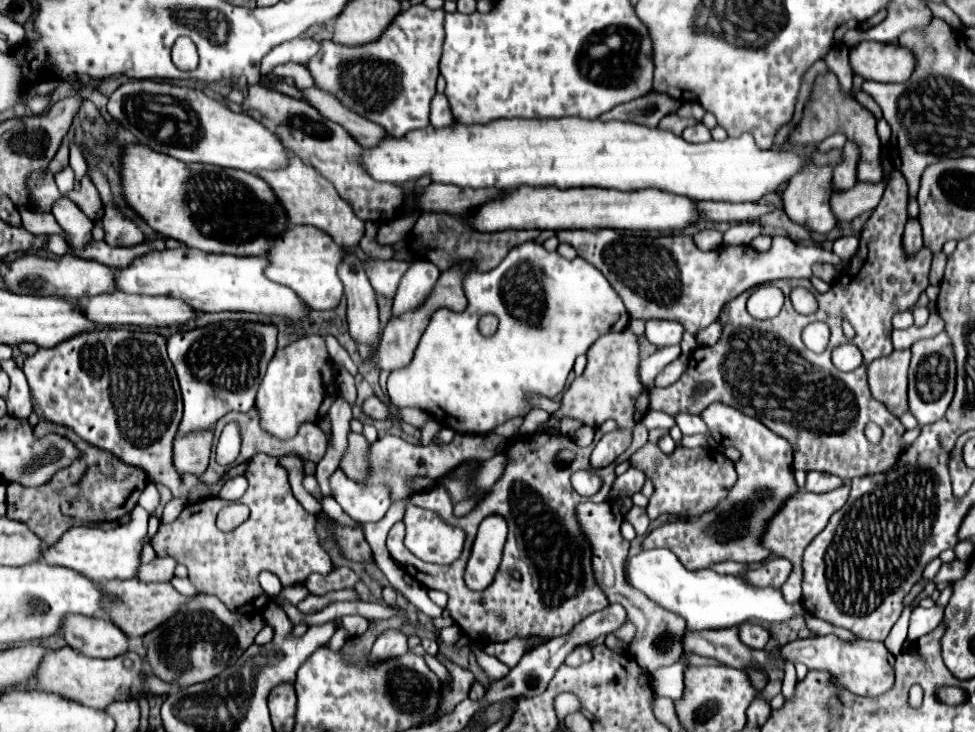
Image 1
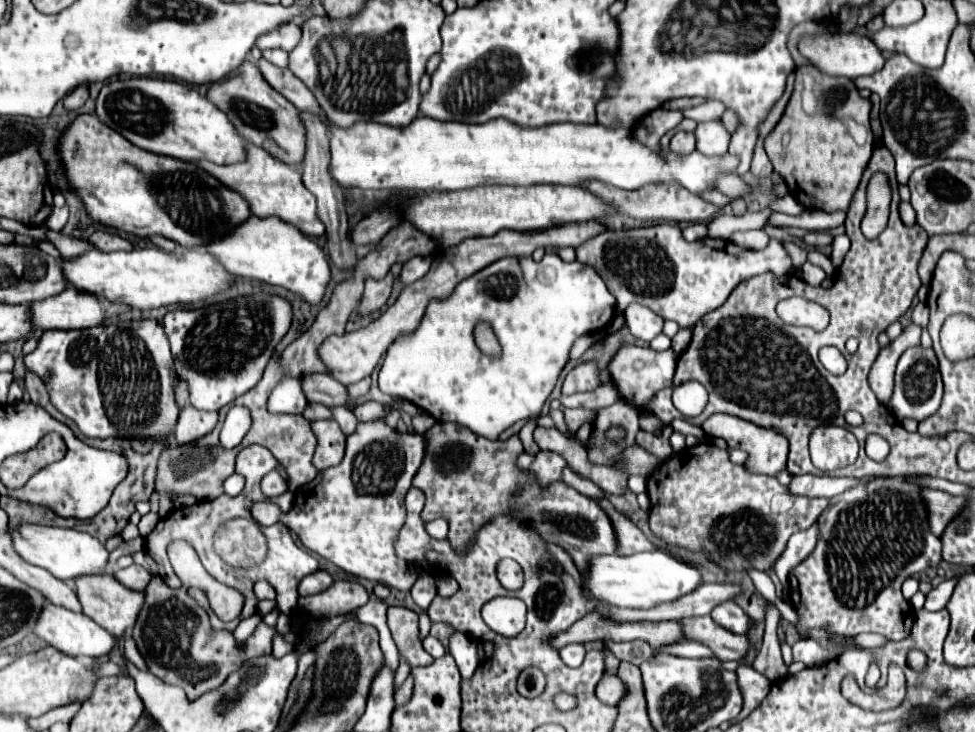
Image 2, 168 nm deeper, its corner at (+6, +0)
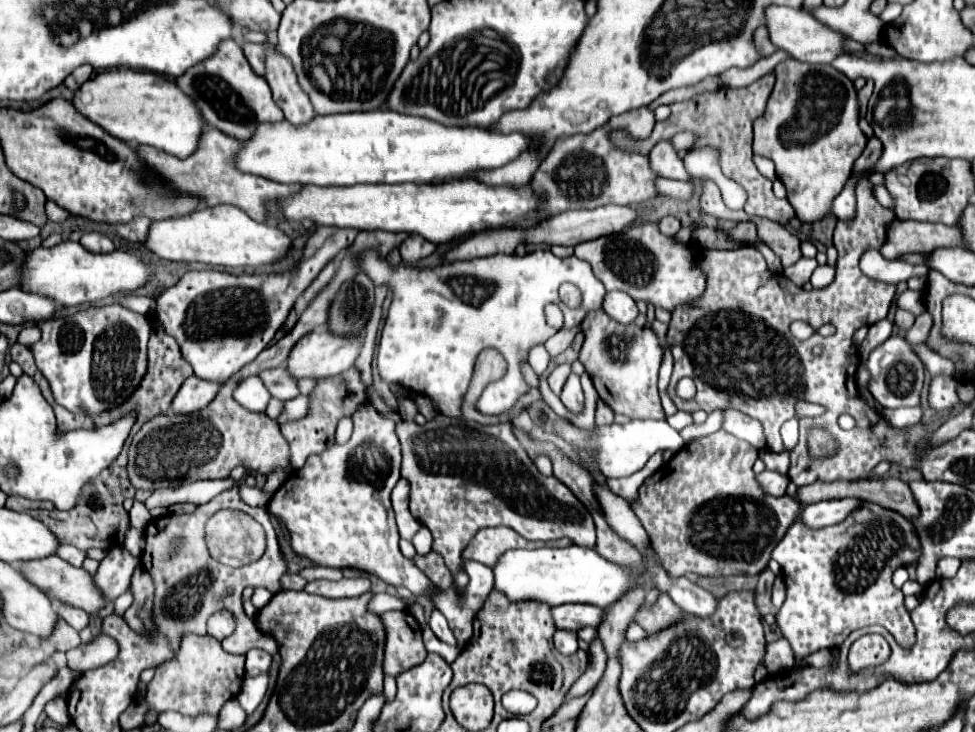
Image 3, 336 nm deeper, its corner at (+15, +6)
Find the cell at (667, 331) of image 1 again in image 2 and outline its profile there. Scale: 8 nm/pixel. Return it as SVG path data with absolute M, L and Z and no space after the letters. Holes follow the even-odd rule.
M638 303L628 305L624 317L626 317L626 327L638 339L652 341L658 333L662 333L662 319L654 311L646 309L644 305Z

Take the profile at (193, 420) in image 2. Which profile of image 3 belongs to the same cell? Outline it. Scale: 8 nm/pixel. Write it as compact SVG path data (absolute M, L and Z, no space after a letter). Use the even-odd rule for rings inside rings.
M191 375L189 379L185 379L181 389L177 391L177 395L171 403L171 411L177 415L201 411L209 405L209 401L215 399L217 391L219 391L217 383L209 383L209 381L203 381L203 379L197 379L195 375Z

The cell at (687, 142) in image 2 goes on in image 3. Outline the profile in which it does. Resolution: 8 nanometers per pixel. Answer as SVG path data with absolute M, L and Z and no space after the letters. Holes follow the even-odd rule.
M669 139L659 141L659 143L651 149L649 159L651 159L653 171L657 171L661 177L679 179L679 181L691 181L691 179L693 179L693 177L687 173L685 165L683 165L683 159L677 155L677 151L673 149L673 145L671 145Z

